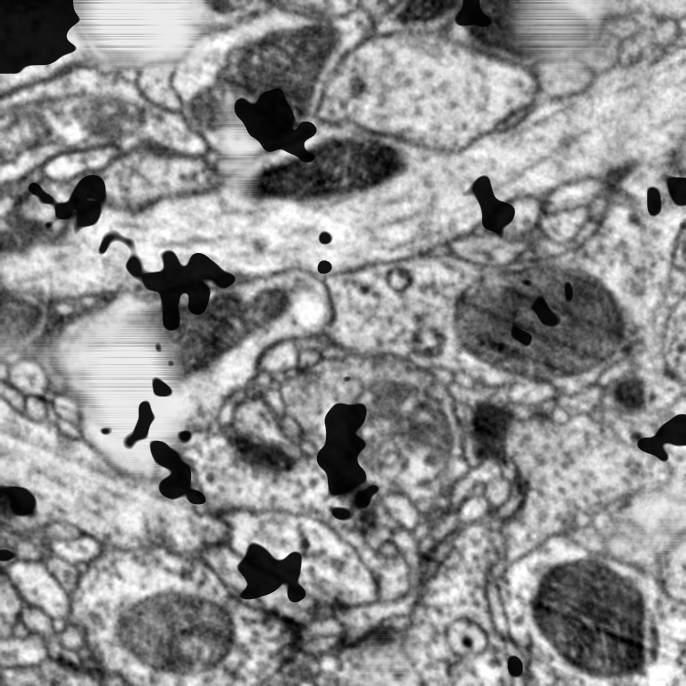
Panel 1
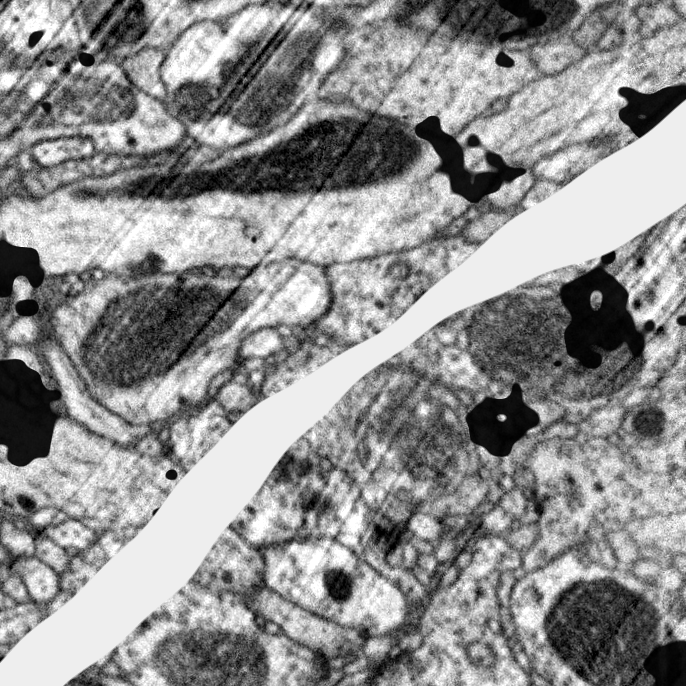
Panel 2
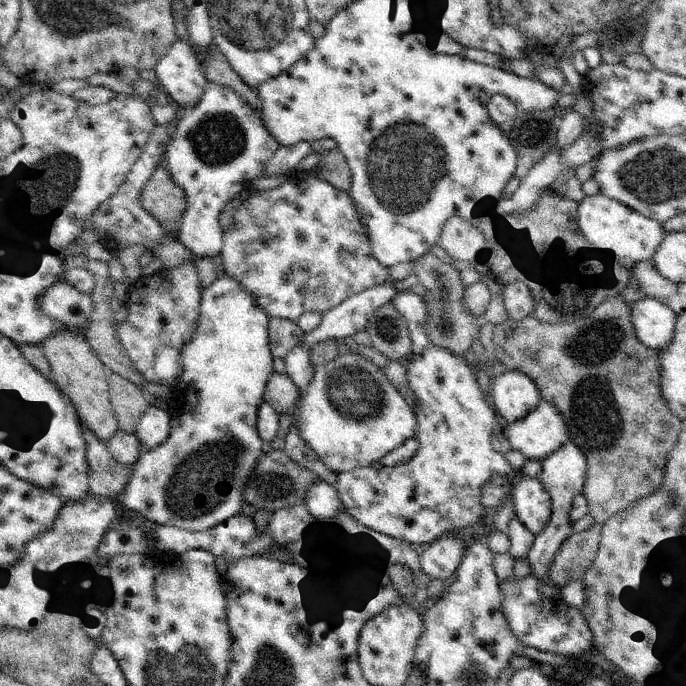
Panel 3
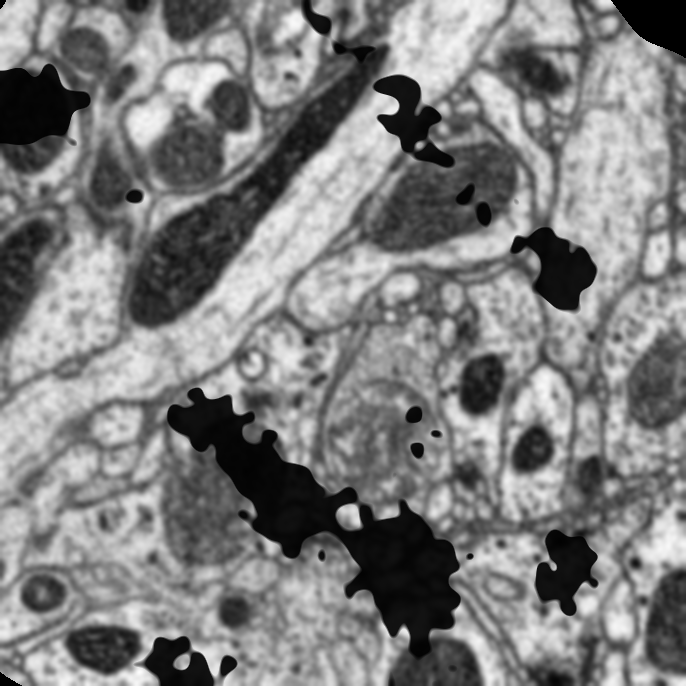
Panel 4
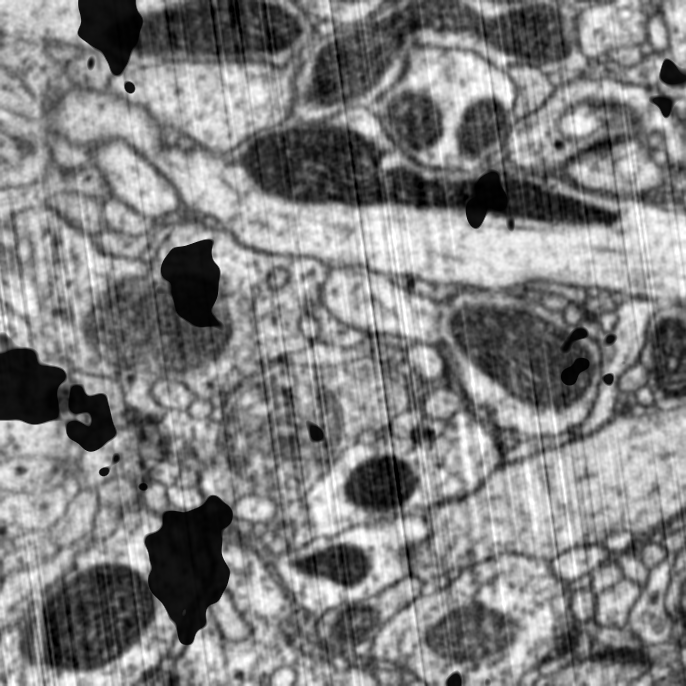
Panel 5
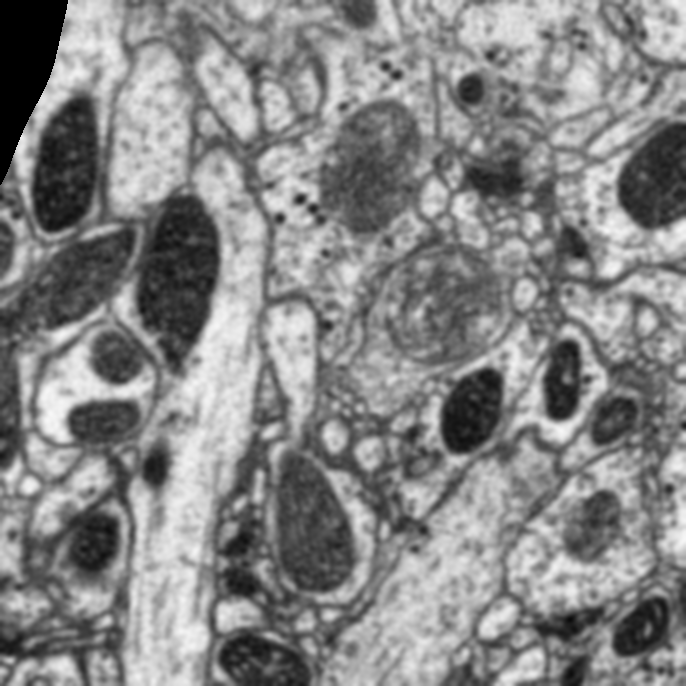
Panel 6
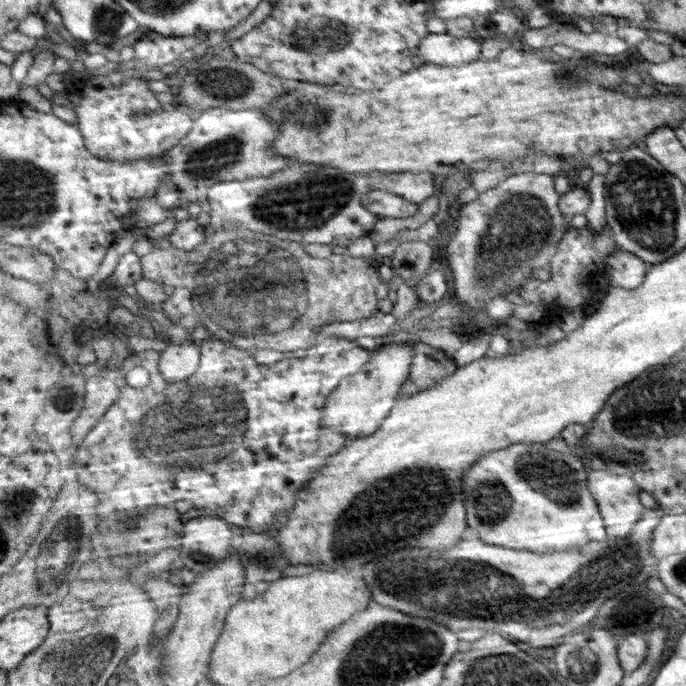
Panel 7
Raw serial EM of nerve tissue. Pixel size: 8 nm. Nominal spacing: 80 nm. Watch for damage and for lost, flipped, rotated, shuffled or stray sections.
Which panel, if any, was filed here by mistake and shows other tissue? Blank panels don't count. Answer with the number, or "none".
3

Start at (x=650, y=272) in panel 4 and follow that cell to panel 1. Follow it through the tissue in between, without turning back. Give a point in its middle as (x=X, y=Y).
(x=80, y=550)

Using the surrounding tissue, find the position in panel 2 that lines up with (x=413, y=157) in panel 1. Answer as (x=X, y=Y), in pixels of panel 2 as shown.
(x=404, y=146)

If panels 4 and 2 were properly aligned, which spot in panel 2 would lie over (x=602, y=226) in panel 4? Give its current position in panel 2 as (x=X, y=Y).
(x=91, y=481)

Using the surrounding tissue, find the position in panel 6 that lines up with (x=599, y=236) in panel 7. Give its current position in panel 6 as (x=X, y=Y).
(x=266, y=611)

